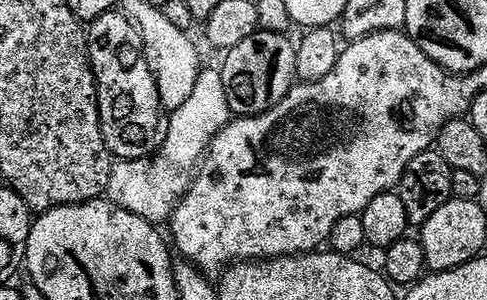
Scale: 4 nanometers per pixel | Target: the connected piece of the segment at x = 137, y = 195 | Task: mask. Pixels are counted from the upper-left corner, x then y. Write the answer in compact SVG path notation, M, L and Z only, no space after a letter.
M201 70L185 106L168 116L157 150L143 159L114 162L109 170L108 202L127 209L127 213L135 213L135 217L143 217L148 223L168 224L174 207L189 190L190 182L214 136L230 121L231 112L220 70Z

